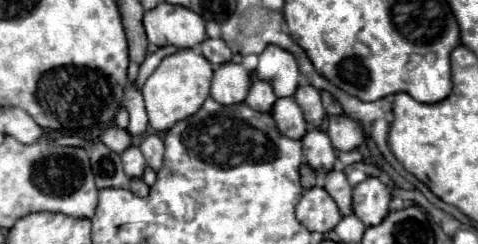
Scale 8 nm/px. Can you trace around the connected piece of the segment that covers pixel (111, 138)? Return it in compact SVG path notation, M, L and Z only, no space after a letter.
M113 126L113 128L105 130L105 134L101 138L97 138L97 140L107 144L113 152L119 152L119 154L133 144L133 136L127 130L119 128L119 126Z

